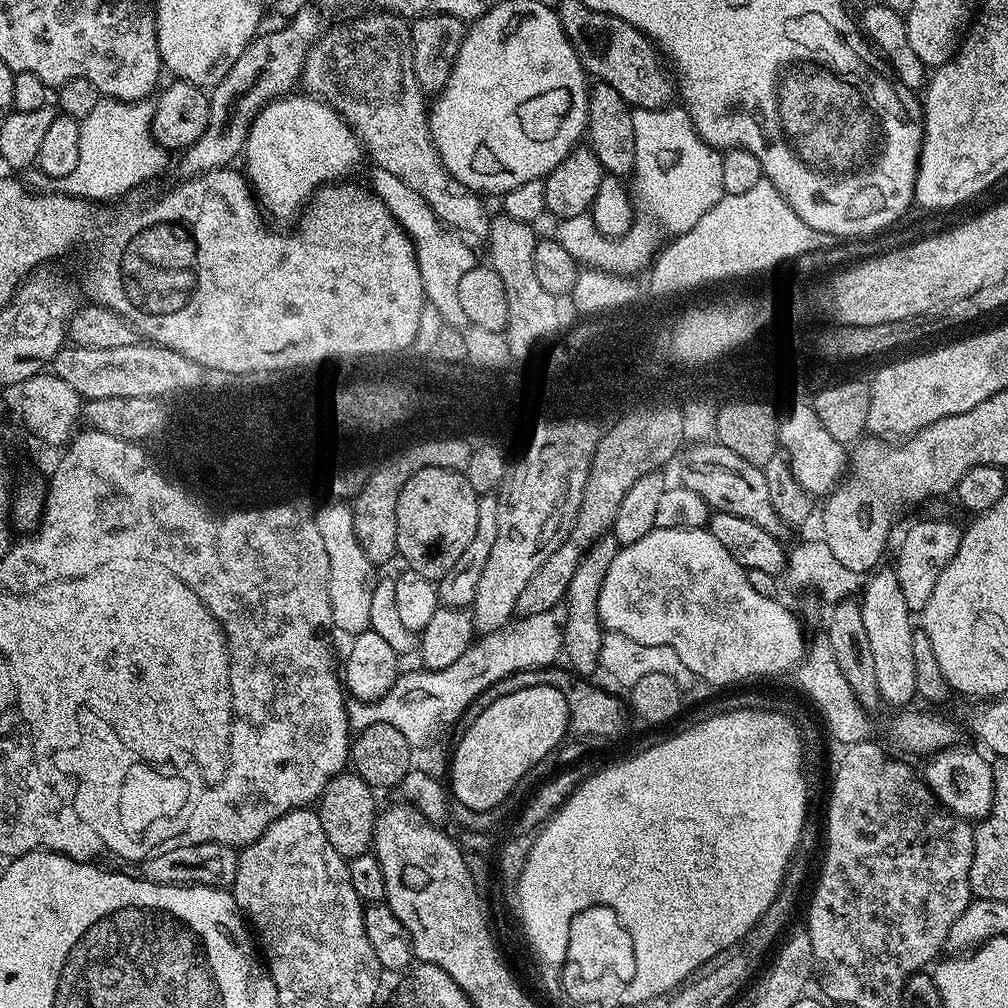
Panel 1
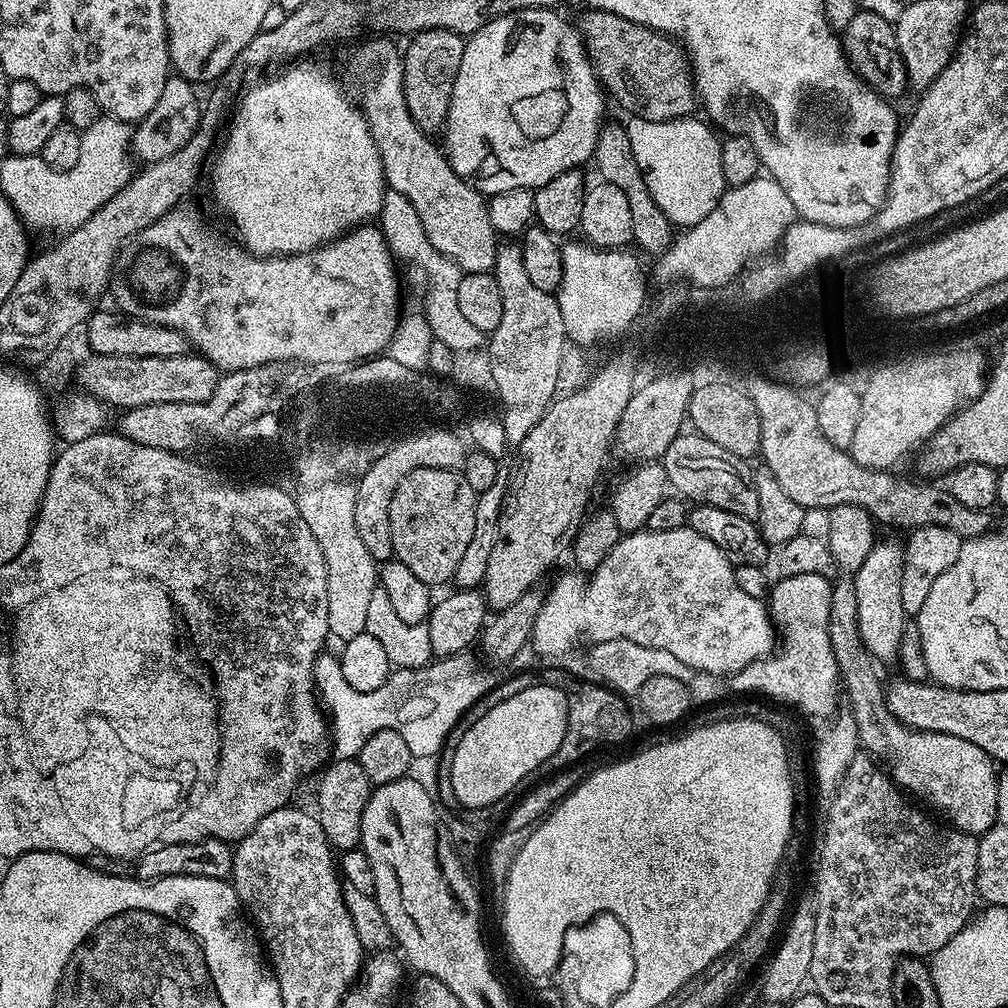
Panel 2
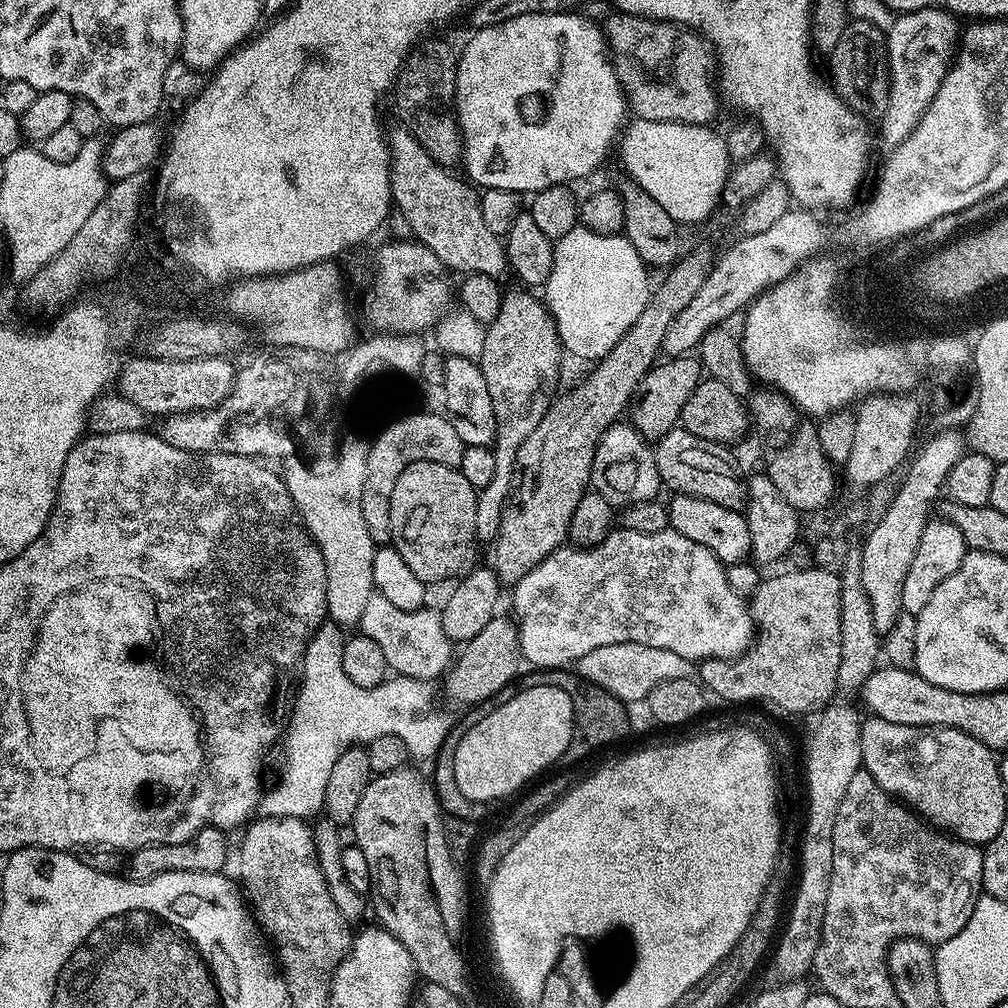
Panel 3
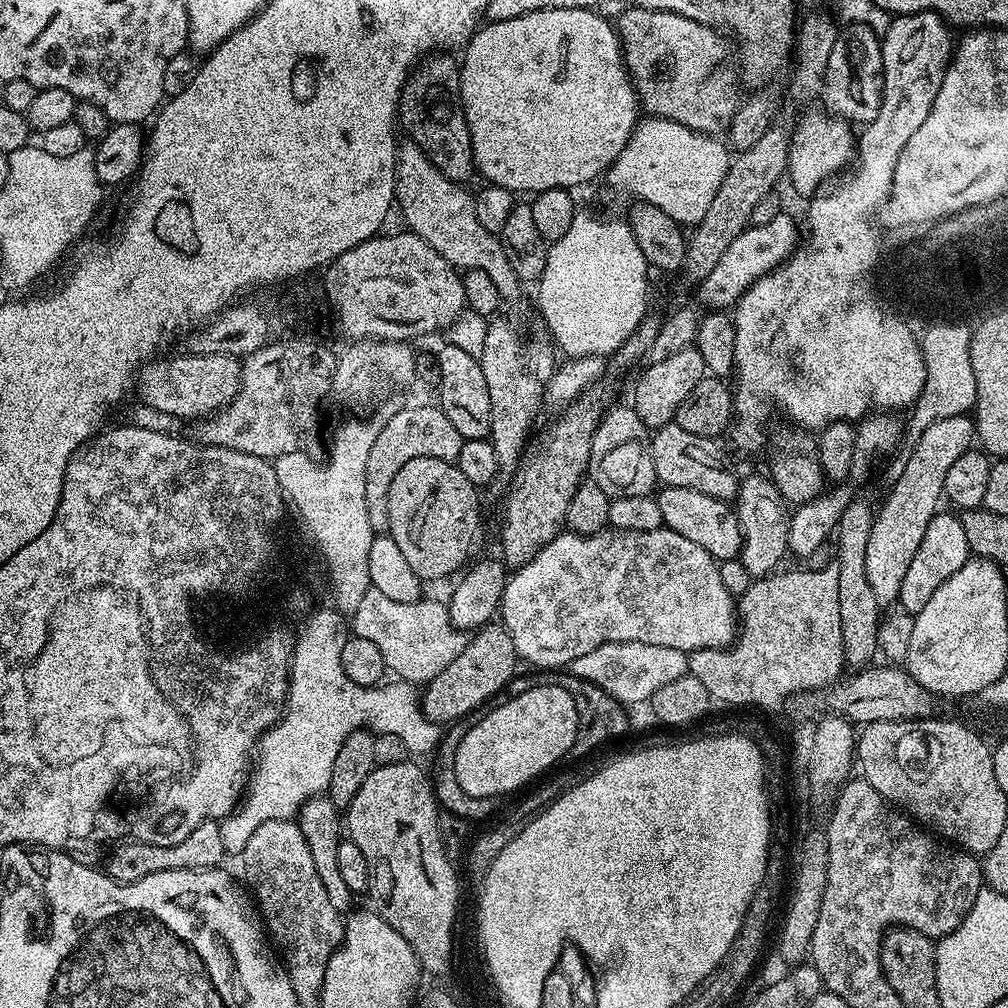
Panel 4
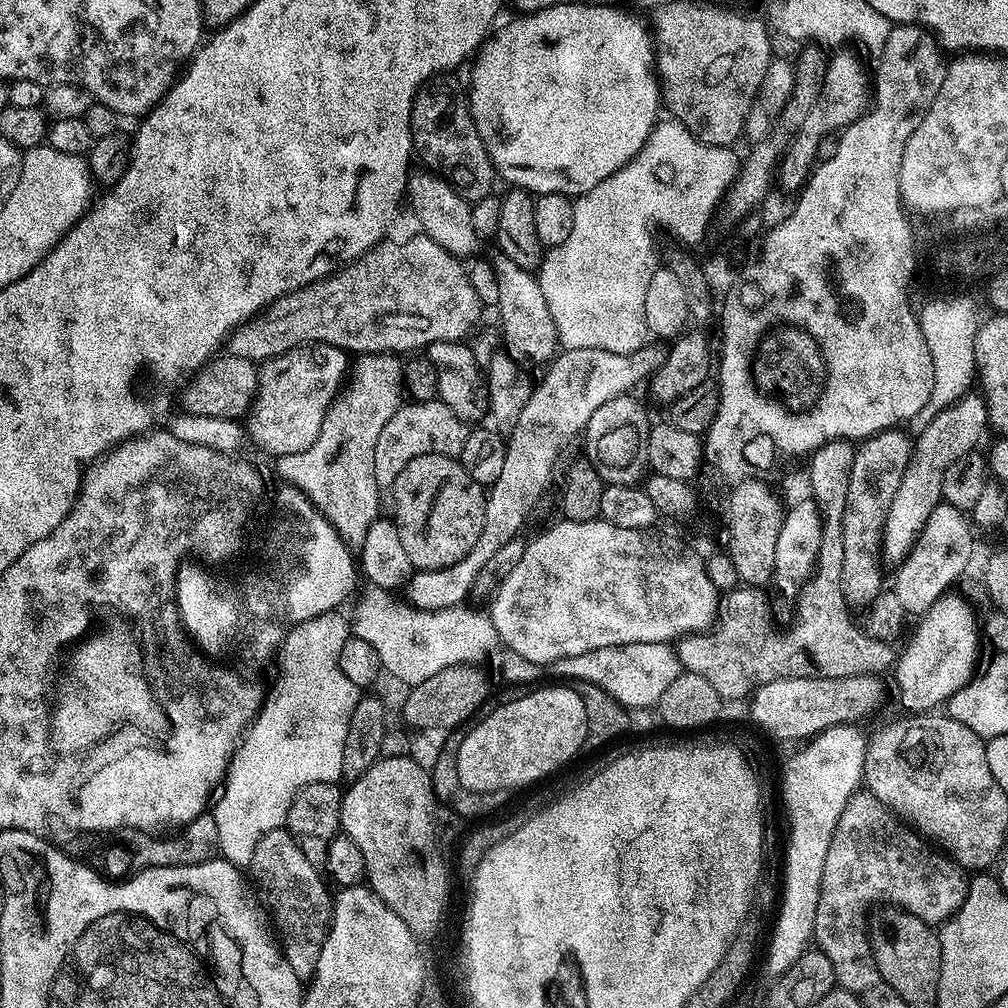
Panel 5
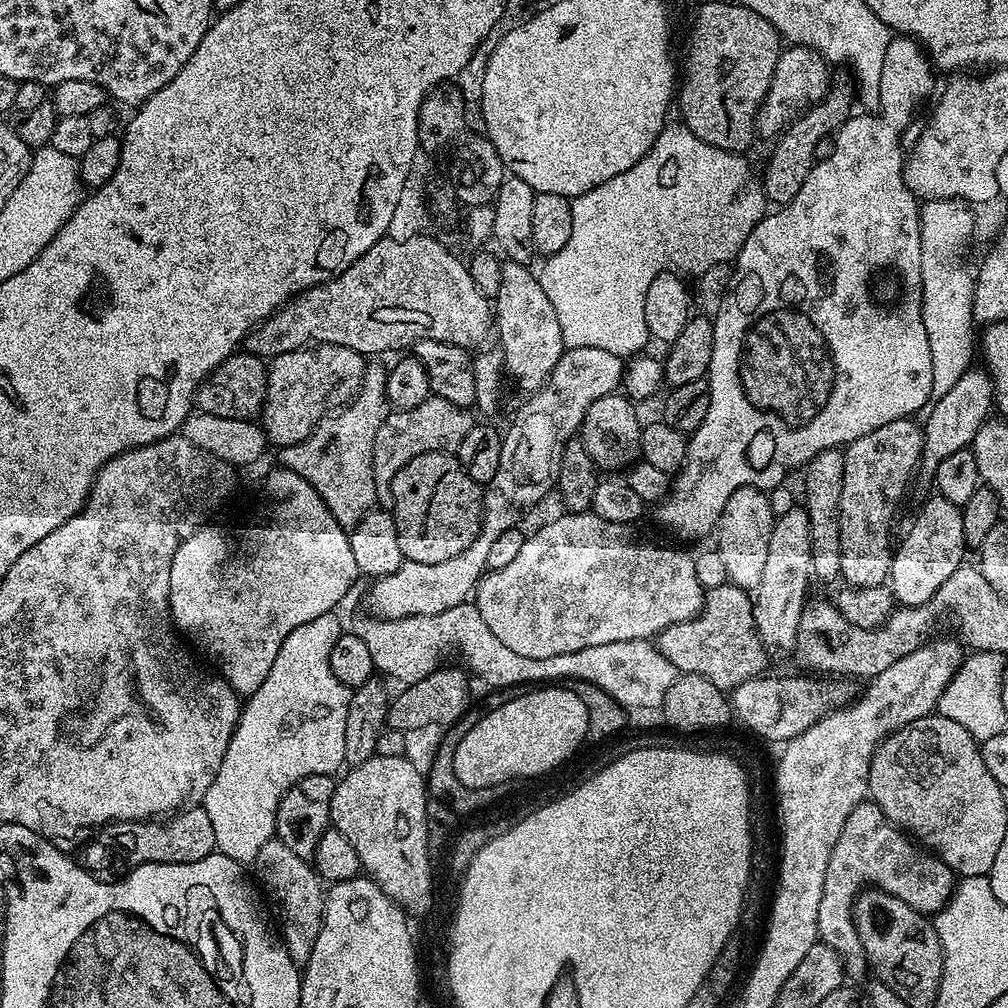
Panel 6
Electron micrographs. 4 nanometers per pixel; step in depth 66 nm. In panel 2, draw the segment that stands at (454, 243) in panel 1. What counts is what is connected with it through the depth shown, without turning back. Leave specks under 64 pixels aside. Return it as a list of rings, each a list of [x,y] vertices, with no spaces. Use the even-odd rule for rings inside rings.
[[[392,189],[385,191],[378,226],[393,255],[401,261],[404,259],[420,268],[427,280],[422,310],[431,328],[433,339],[442,342],[457,354],[480,348],[484,342],[484,334],[476,326],[471,325],[459,309],[458,283],[461,281],[463,272],[452,259],[433,246],[425,235],[417,210],[400,192]]]

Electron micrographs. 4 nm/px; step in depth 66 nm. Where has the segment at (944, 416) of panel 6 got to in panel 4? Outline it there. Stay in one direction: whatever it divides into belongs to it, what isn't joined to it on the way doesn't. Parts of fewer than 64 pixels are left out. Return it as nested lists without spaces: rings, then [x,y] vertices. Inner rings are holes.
[[[965,414],[934,422],[934,426],[927,428],[922,438],[911,445],[912,453],[896,485],[889,490],[884,505],[875,513],[870,542],[866,542],[866,582],[870,582],[870,590],[882,606],[892,606],[899,601],[902,578],[906,578],[906,570],[922,543],[926,526],[930,526],[930,518],[941,507],[946,473],[956,459],[970,451],[973,444],[974,420]]]

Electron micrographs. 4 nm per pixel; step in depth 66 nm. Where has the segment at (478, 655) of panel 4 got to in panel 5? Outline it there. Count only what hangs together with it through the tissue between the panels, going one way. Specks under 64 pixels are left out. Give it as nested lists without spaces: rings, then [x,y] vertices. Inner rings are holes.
[[[459,664],[446,670],[438,670],[426,678],[426,682],[418,682],[407,689],[408,697],[404,700],[404,720],[407,727],[421,728],[424,732],[440,732],[447,734],[453,728],[467,725],[472,720],[474,710],[482,707],[489,699],[488,680],[480,666]]]

